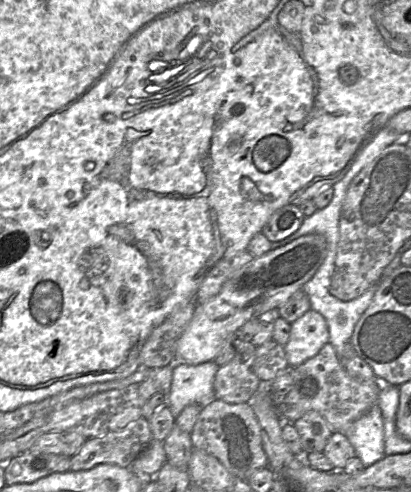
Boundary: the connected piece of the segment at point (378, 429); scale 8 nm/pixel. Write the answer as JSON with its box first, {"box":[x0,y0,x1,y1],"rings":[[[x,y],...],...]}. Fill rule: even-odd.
{"box":[345,405,386,468],"rings":[[[377,405],[353,422],[345,435],[365,468],[386,456],[382,414]]]}

